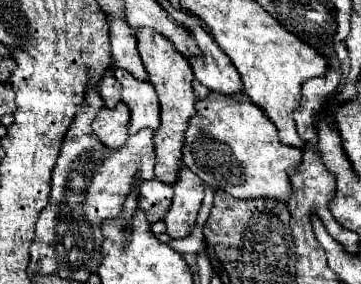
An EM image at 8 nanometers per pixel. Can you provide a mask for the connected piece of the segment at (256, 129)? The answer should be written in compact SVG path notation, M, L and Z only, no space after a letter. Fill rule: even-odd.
M209 93L195 103L197 113L189 119L183 145L183 165L207 185L227 191L235 199L273 197L287 201L291 183L287 169L301 163L303 151L279 141L277 129L267 115L245 95Z

